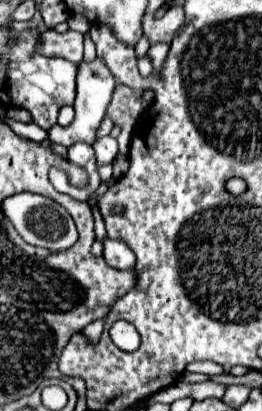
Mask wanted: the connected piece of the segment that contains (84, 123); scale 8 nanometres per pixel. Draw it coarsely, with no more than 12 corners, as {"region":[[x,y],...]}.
{"region":[[78,64],[76,116],[52,126],[56,144],[94,144],[114,94],[106,64]]}

